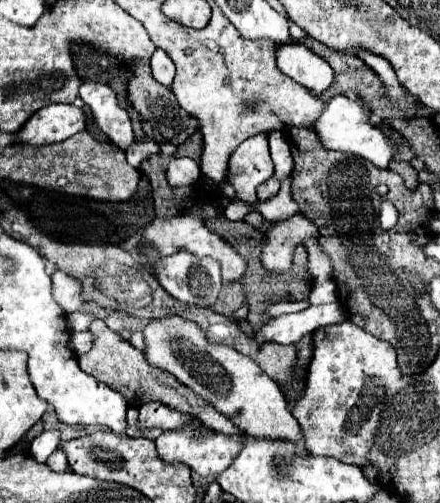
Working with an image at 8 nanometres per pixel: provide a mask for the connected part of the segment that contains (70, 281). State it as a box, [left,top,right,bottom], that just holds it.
[51,270,85,314]

